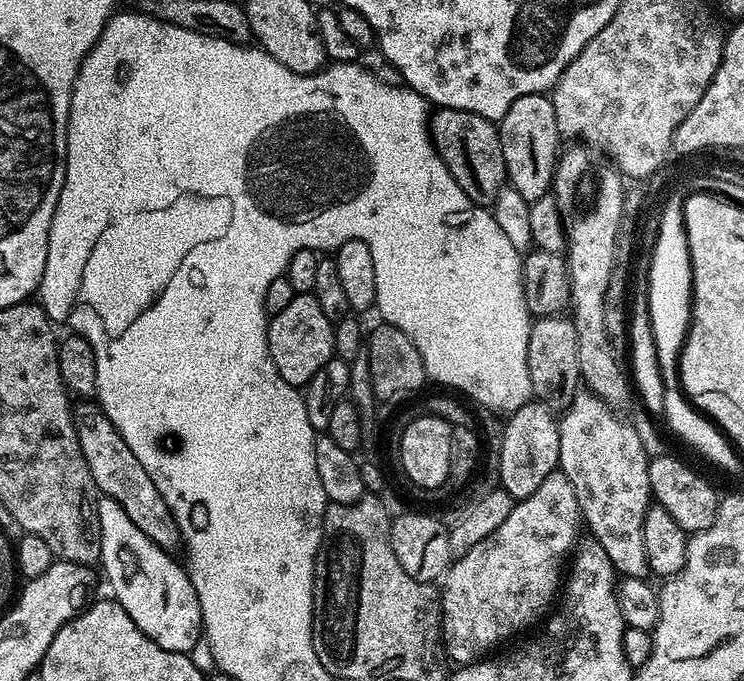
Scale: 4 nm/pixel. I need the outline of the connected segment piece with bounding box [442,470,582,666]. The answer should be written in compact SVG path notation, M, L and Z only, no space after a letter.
M557 470L530 498L513 503L506 522L490 538L482 538L449 567L442 580L442 635L447 659L453 665L485 659L499 644L526 631L545 615L544 607L553 603L561 587L562 569L573 555L580 528L582 532L574 486Z

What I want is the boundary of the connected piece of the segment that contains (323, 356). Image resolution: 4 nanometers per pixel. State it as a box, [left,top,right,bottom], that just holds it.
[268,292,334,386]

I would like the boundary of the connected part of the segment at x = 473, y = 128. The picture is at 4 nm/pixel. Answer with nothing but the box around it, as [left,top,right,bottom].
[430,108,508,206]

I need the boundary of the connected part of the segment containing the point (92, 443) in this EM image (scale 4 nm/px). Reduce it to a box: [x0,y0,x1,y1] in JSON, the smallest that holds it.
[74,407,182,550]

